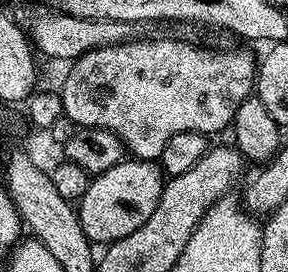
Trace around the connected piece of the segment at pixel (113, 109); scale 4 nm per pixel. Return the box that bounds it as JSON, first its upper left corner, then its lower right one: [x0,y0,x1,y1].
[59,36,258,160]

